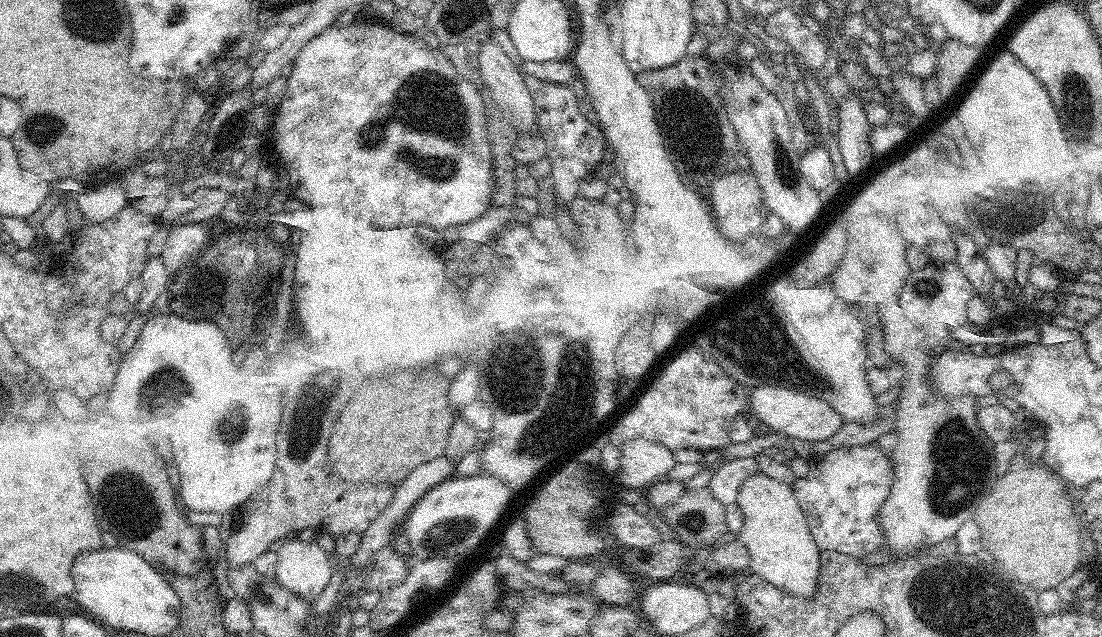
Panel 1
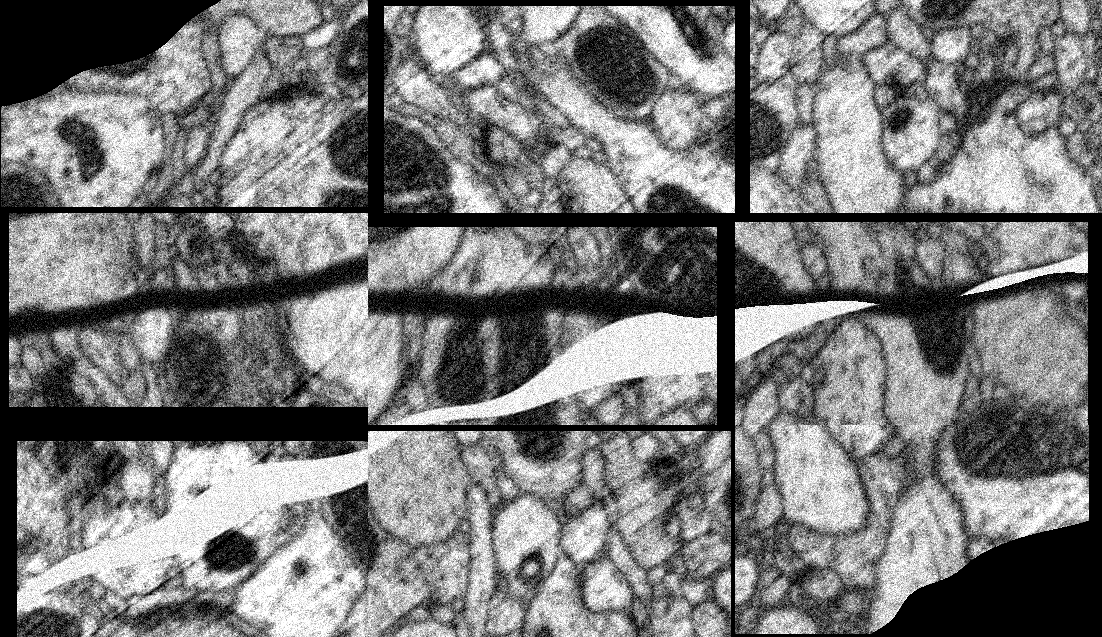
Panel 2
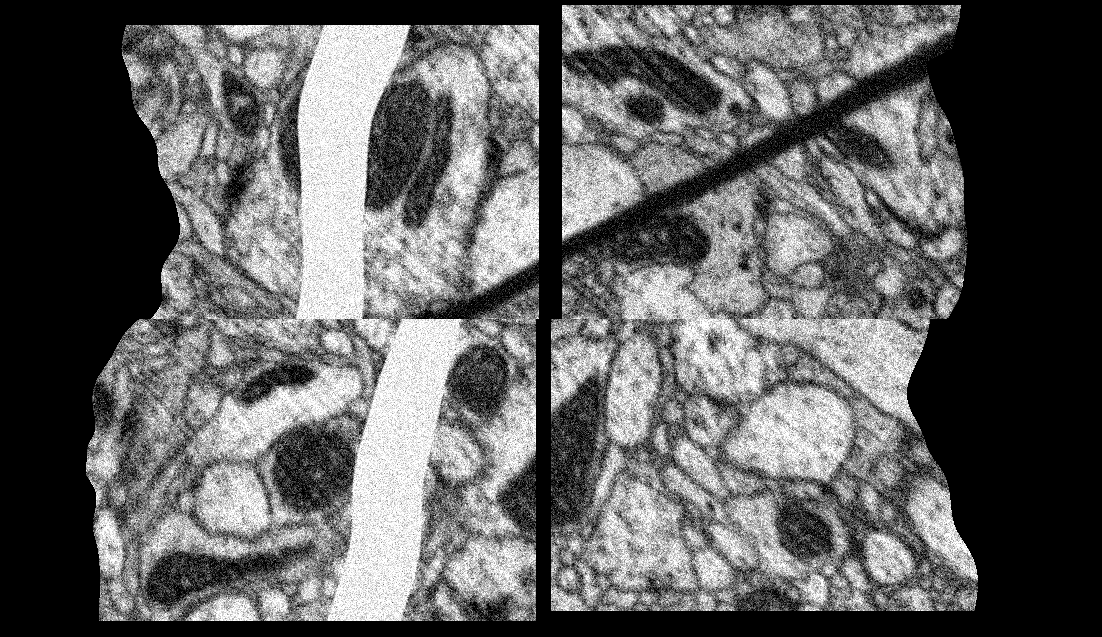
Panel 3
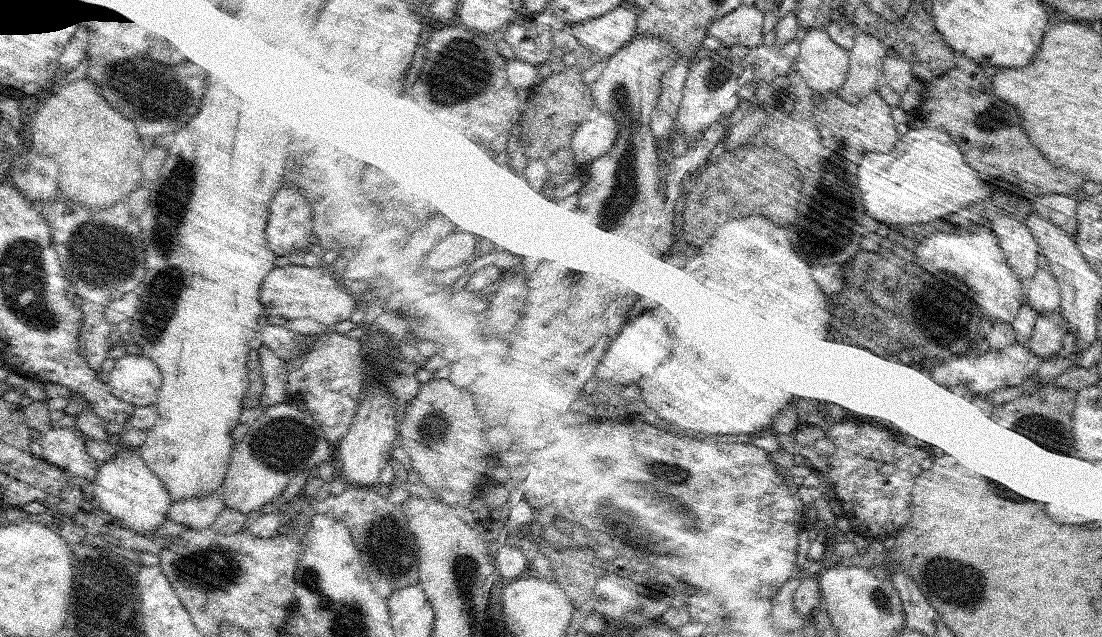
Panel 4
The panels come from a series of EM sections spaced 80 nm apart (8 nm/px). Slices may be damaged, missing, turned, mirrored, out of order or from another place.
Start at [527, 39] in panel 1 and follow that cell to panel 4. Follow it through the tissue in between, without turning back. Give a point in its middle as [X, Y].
[538, 611]

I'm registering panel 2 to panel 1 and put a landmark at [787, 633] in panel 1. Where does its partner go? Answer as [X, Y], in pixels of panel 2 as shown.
[840, 564]

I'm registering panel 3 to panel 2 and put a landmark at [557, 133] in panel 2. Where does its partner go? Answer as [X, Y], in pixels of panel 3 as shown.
[423, 583]

